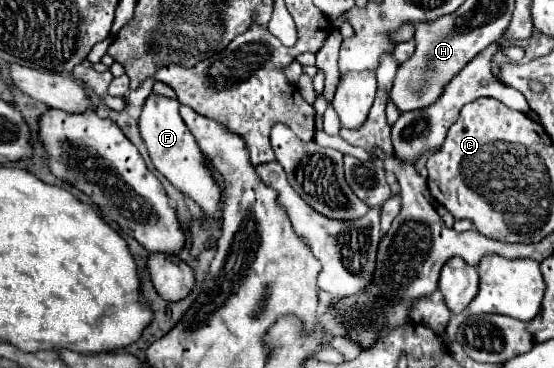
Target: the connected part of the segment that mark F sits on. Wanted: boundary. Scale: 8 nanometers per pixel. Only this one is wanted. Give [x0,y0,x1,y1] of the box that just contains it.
[139,91,221,217]

